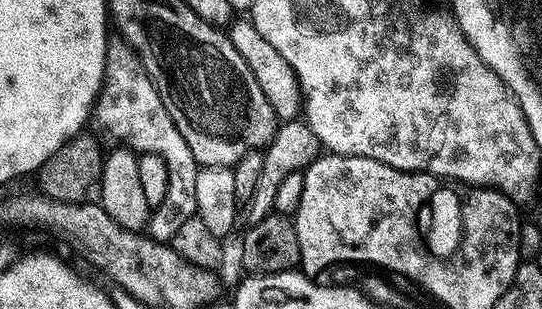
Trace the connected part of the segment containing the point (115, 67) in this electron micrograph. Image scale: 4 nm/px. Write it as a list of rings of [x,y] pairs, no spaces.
[[[113,40],[108,46],[104,60],[104,82],[96,103],[90,114],[91,124],[96,124],[117,146],[127,147],[137,154],[157,153],[166,163],[168,172],[168,194],[162,199],[160,208],[151,210],[146,226],[153,241],[171,242],[174,235],[182,228],[186,219],[196,216],[196,196],[194,187],[198,184],[197,165],[182,131],[174,127],[170,111],[166,111],[160,91],[156,89],[153,78],[144,70],[143,64],[131,45],[123,40]]]

